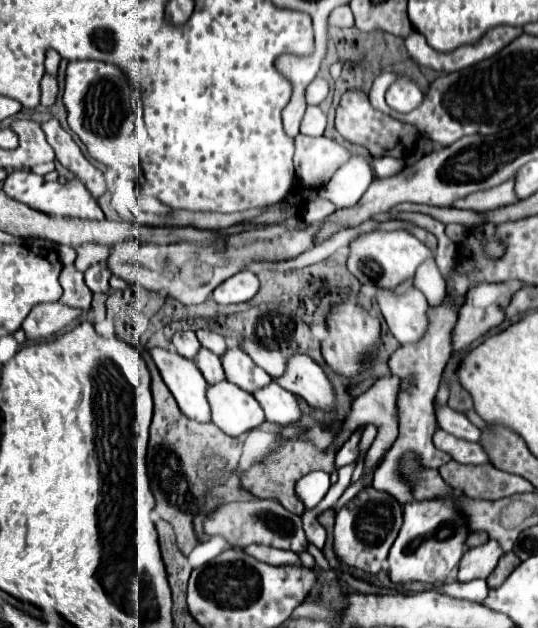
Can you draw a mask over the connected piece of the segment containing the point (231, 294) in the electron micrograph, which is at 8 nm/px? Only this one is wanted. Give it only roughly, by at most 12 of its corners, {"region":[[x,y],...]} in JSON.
{"region":[[251,270],[219,284],[213,300],[237,304],[251,300],[259,280]]}

